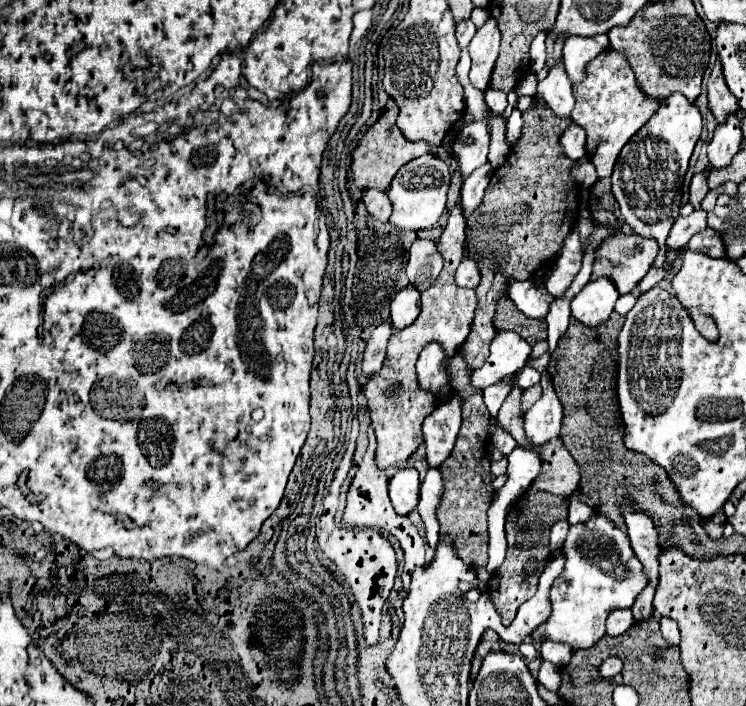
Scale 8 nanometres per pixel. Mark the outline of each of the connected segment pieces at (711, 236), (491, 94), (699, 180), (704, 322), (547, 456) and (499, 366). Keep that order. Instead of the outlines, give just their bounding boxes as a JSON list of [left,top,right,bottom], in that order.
[[688,228,724,258],[484,89,508,114],[690,174,708,208],[690,310,718,342],[526,438,580,496],[472,332,530,386]]

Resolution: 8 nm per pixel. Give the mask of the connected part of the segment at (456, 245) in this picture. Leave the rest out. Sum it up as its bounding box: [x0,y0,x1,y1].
[364,206,476,470]

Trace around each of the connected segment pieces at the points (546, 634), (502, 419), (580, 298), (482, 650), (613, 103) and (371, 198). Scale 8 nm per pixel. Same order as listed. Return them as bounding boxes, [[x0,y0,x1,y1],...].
[[530,514,646,650],[498,388,526,444],[572,276,619,326],[472,630,500,678],[570,48,660,178],[364,190,392,222]]

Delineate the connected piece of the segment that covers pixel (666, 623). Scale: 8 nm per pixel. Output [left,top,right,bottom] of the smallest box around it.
[660,618,680,646]

